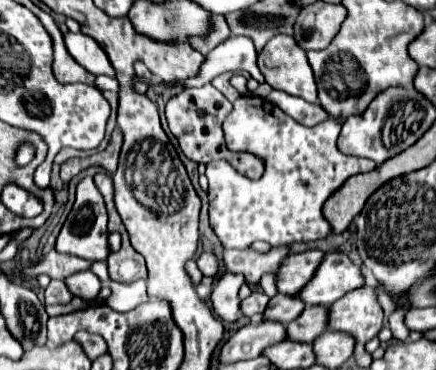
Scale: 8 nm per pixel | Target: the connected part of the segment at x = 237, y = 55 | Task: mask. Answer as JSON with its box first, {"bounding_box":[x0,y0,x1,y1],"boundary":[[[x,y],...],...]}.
{"bounding_box":[167,36,263,88],"boundary":[[[229,36],[223,40],[215,50],[211,50],[201,64],[199,72],[193,78],[187,80],[173,80],[167,86],[173,88],[193,88],[193,86],[203,86],[211,84],[213,78],[217,78],[223,72],[247,72],[251,78],[263,82],[263,74],[259,72],[257,64],[257,52],[255,46],[251,44],[249,36]]]}

